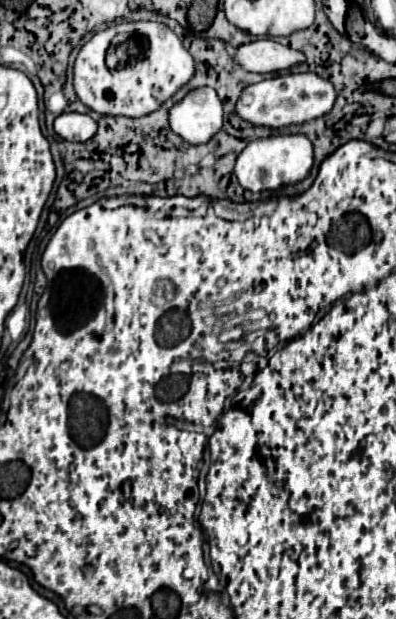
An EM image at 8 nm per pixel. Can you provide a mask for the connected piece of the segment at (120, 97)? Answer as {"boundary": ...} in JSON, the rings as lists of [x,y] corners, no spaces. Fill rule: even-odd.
{"boundary":[[[127,21],[107,25],[79,49],[73,65],[73,85],[77,97],[99,115],[143,117],[153,113],[165,99],[183,87],[193,77],[193,71],[193,57],[167,25],[155,21]],[[117,31],[141,31],[141,35],[149,35],[149,57],[141,59],[133,75],[123,77],[119,71],[109,71],[109,67],[105,67],[105,47],[109,47],[109,39],[113,39]]]}

